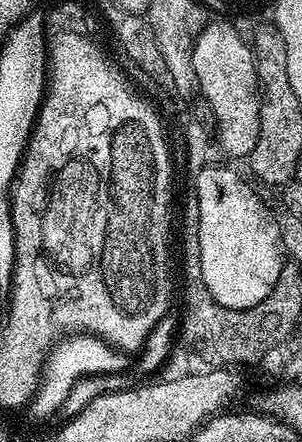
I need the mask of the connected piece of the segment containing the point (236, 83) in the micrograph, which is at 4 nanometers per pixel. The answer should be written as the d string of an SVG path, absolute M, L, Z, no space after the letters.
M211 22L195 39L192 62L198 91L203 91L215 115L213 128L216 133L219 131L224 154L250 157L259 133L259 78L255 74L255 57L250 45L238 27Z

